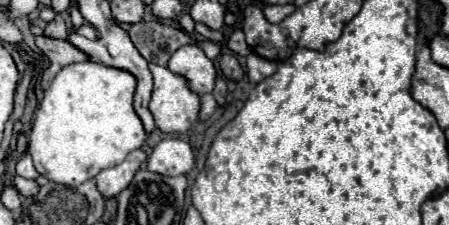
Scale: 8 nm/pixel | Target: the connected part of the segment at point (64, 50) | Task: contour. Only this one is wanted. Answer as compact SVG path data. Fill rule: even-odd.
M36 37L36 47L50 59L50 65L44 69L42 77L40 77L40 87L48 89L50 81L56 77L56 73L70 65L70 63L78 63L78 61L86 61L88 57L76 49L70 41L62 41L62 39L50 39L50 37Z

